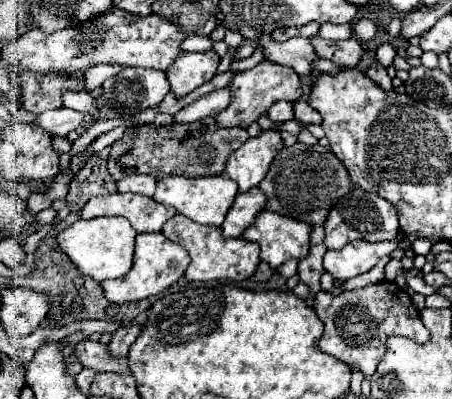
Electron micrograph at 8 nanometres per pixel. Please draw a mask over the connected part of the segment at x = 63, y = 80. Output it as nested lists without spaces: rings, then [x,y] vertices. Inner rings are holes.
[[[22,71],[16,75],[18,83],[26,83],[20,91],[24,97],[24,109],[38,115],[48,109],[60,109],[62,107],[62,89],[82,89],[82,79],[70,79],[70,75],[64,73],[48,73],[48,75],[34,75],[28,71]]]

